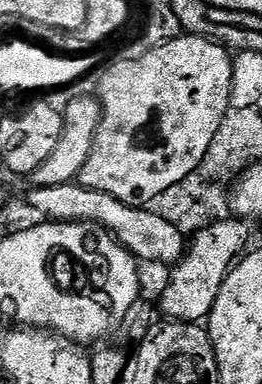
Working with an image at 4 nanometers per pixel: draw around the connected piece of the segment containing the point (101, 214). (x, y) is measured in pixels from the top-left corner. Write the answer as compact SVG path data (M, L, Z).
M68 182L58 186L33 186L30 189L29 206L41 213L40 217L55 222L95 222L105 227L126 250L142 263L162 262L166 268L184 258L187 251L187 235L140 206L128 206L115 196L95 192L91 188Z

